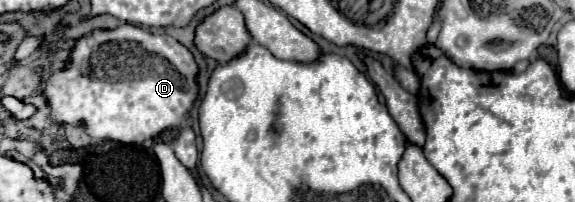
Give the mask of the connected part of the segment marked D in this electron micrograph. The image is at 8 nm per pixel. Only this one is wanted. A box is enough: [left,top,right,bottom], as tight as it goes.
[44,25,196,145]

